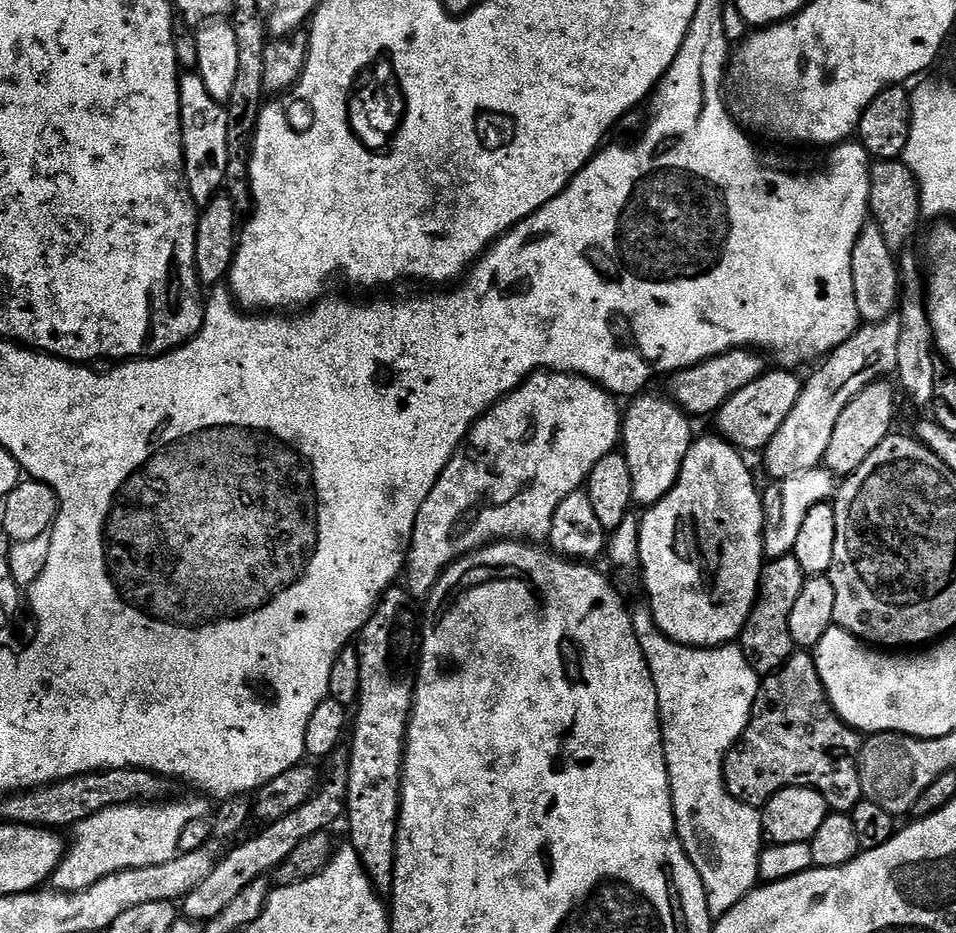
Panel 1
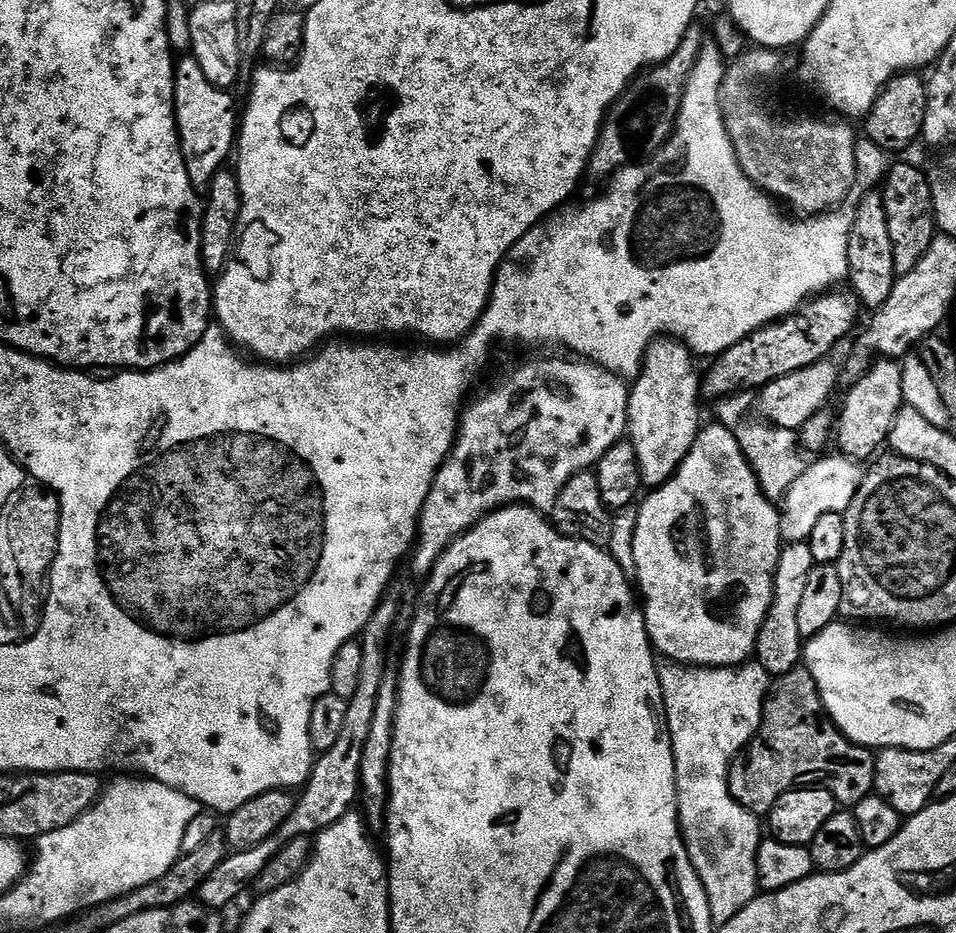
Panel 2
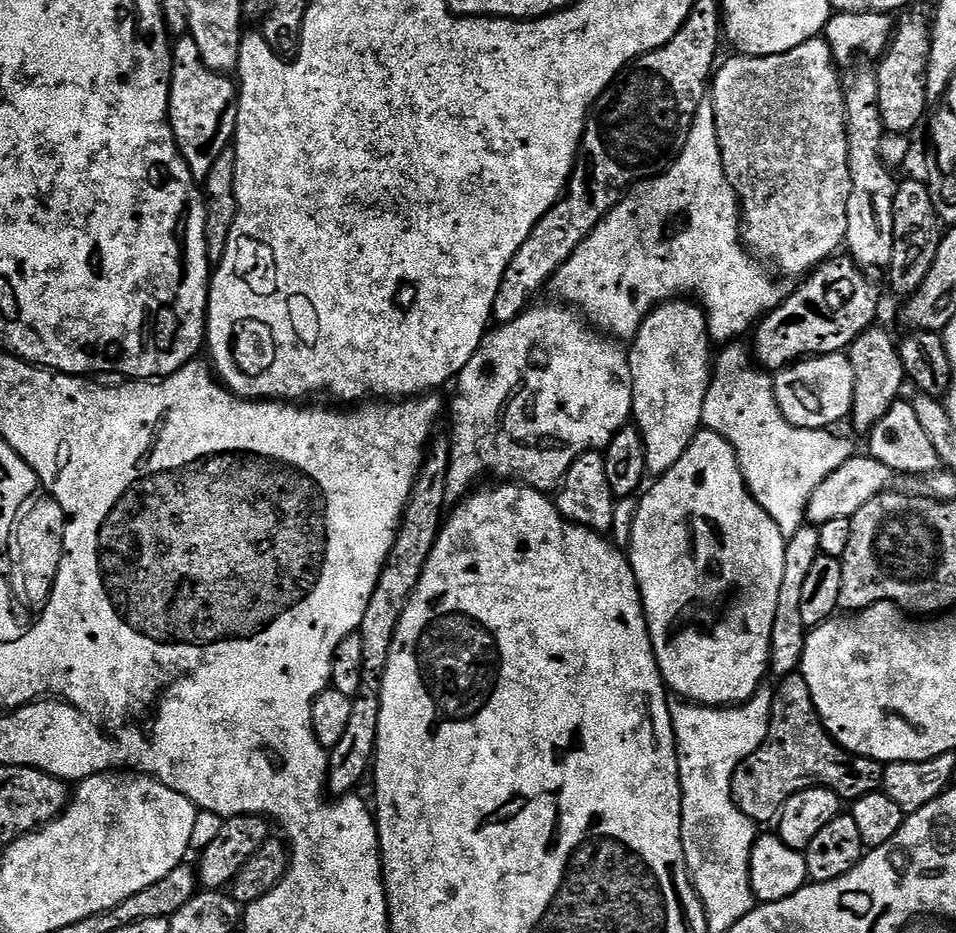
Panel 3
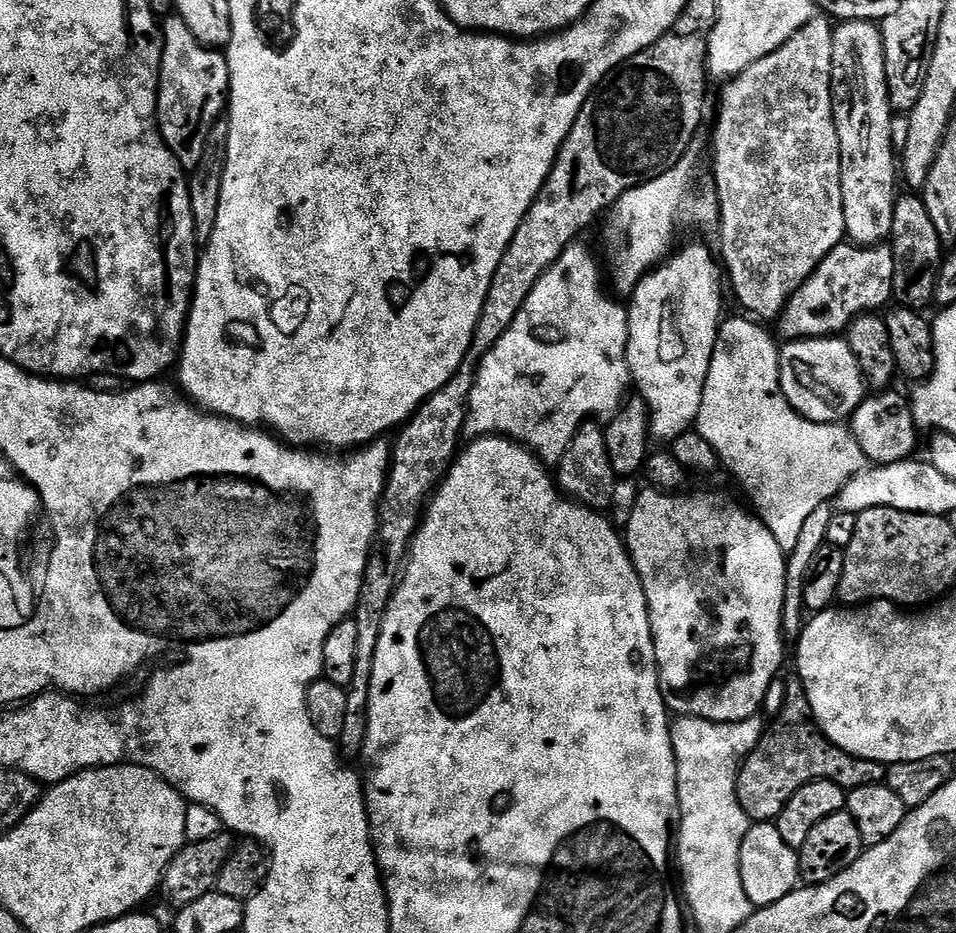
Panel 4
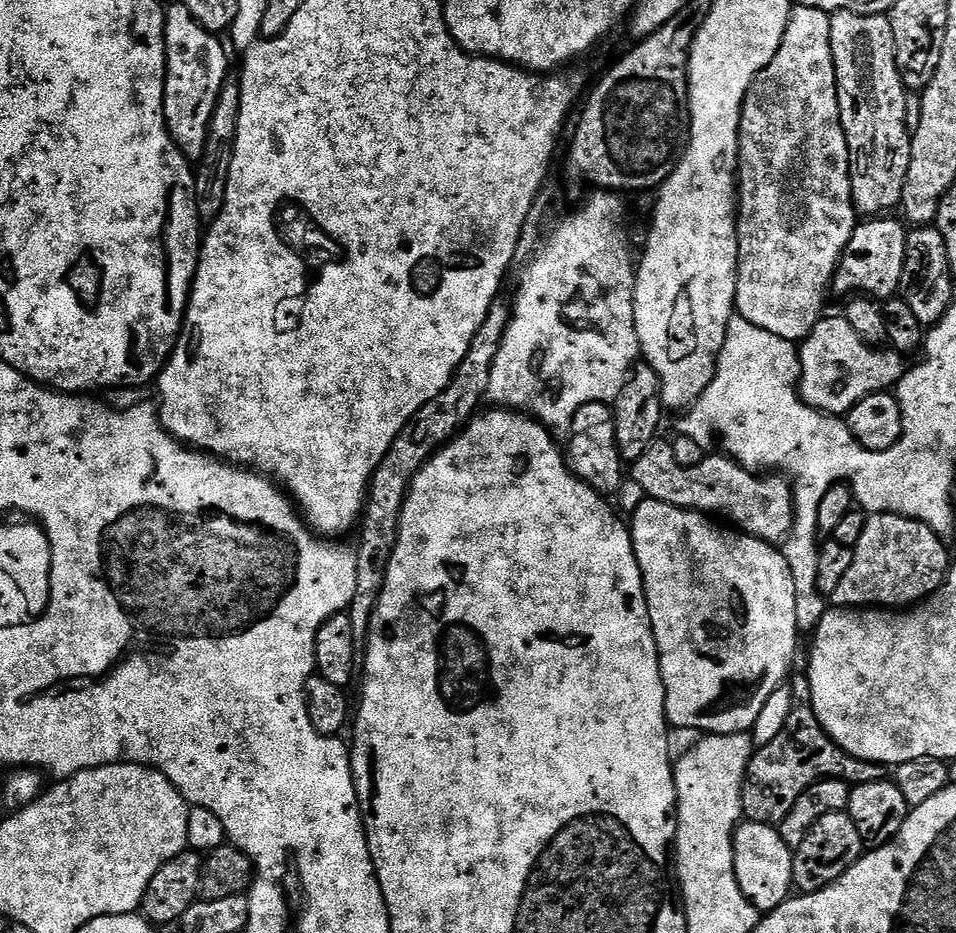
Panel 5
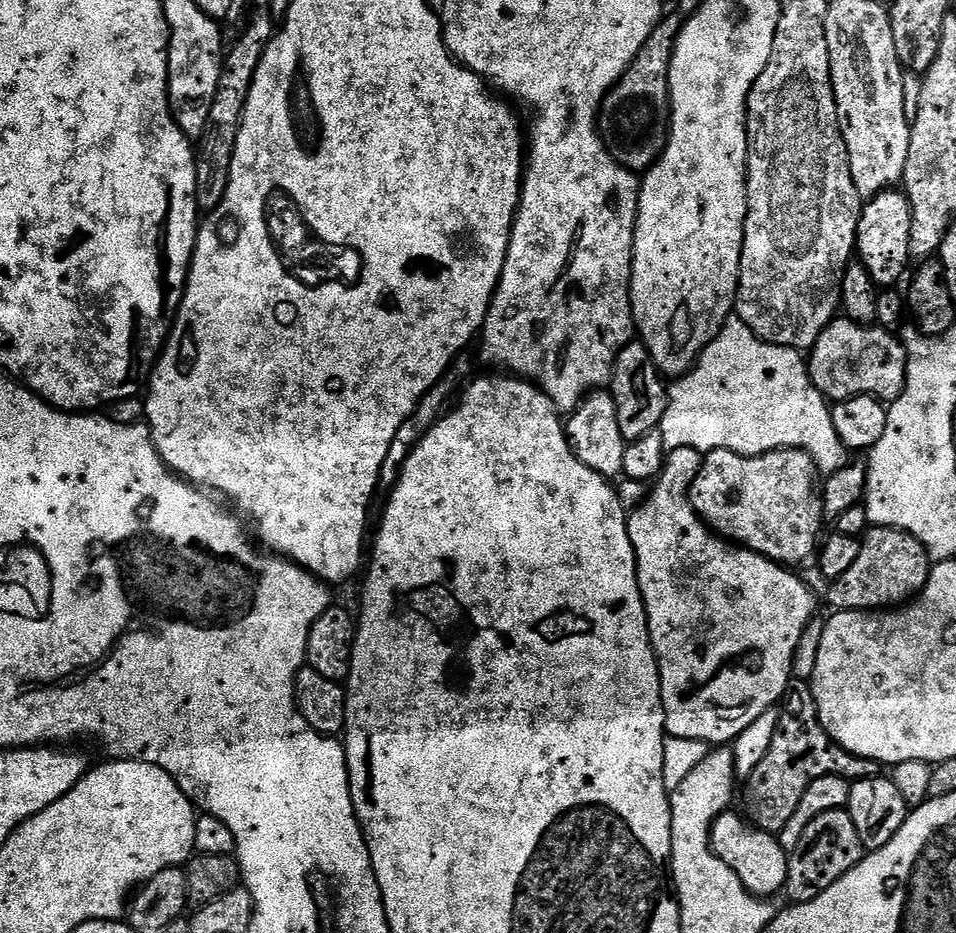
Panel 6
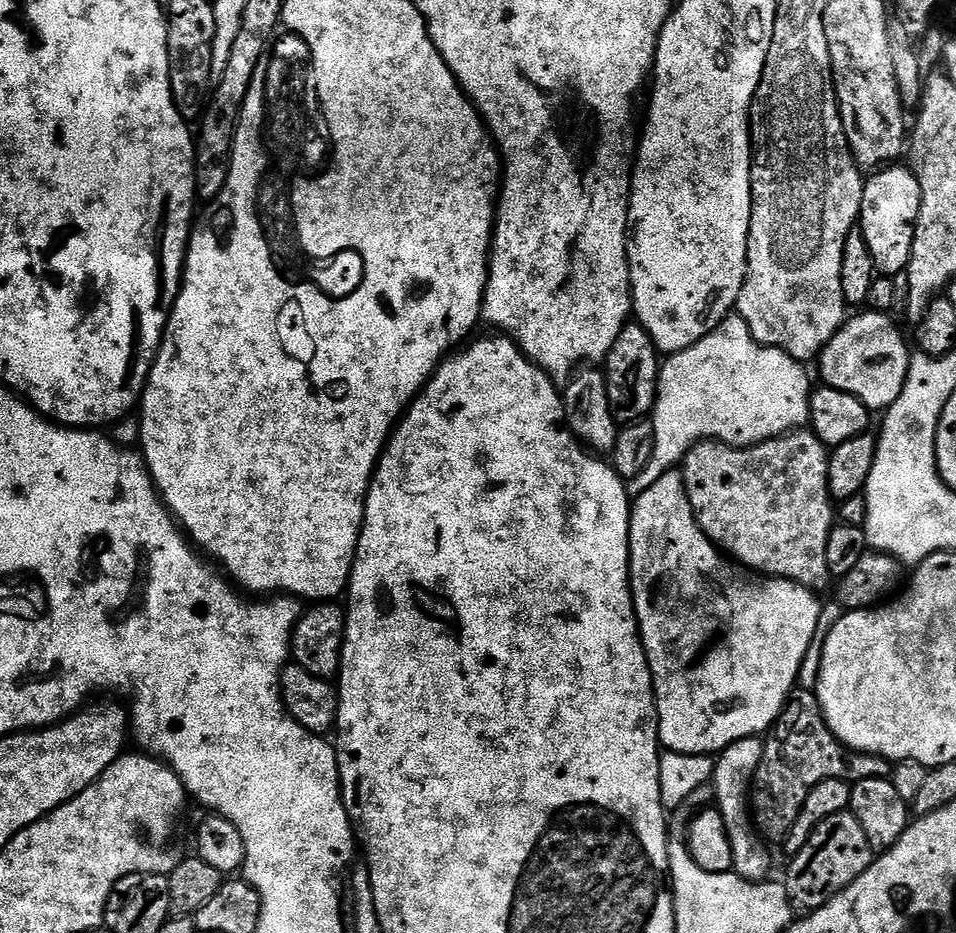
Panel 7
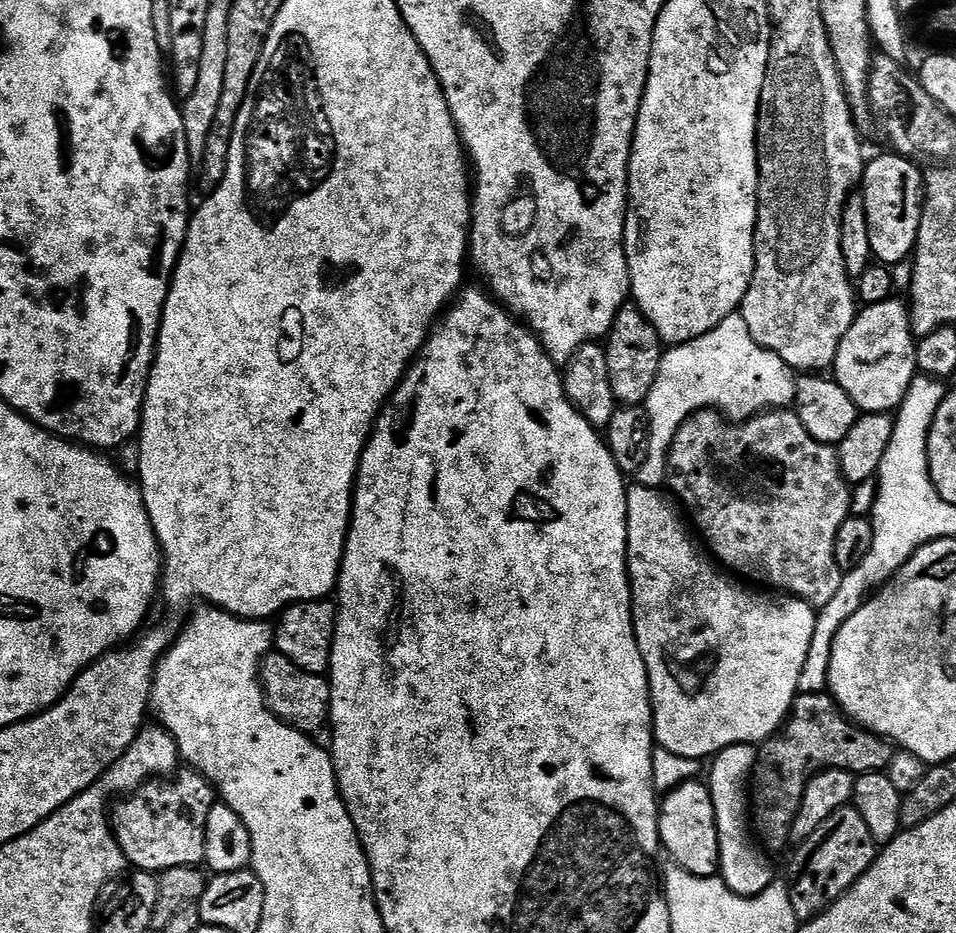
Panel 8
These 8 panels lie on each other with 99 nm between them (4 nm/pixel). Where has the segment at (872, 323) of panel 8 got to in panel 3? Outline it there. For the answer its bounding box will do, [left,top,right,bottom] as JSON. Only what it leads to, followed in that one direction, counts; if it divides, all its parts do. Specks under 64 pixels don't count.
[774,355,854,429]

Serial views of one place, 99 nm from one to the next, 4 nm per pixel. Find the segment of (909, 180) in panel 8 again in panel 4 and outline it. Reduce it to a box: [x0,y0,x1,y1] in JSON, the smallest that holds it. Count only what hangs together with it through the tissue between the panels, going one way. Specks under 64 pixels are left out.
[778,242,894,341]

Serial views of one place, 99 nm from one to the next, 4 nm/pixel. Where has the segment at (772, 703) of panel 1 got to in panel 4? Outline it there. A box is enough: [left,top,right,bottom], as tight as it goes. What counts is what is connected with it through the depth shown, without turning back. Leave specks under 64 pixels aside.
[736,678,888,821]

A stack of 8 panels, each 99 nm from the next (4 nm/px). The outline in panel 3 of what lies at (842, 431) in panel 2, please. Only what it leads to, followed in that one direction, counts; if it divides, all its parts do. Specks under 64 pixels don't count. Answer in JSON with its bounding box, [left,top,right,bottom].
[846,326,906,434]

